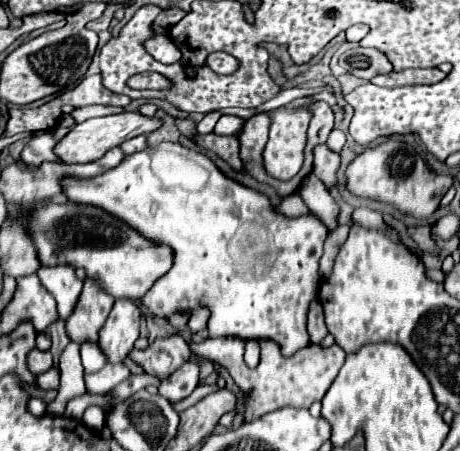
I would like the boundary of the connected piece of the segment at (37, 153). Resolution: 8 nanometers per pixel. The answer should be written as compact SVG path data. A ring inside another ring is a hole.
M47 130L39 136L33 136L27 146L21 150L21 162L27 166L39 168L43 162L61 162L59 156L53 152L57 140L53 138L53 130Z

